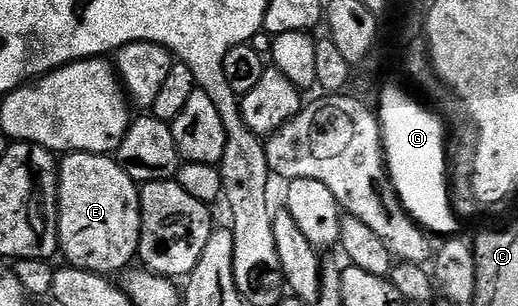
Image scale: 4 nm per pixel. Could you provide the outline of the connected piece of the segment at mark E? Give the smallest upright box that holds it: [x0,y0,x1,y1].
[58,154,142,276]

